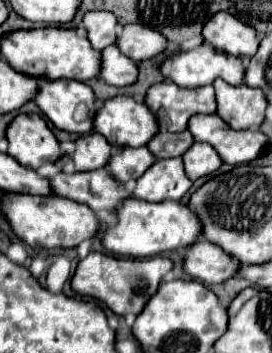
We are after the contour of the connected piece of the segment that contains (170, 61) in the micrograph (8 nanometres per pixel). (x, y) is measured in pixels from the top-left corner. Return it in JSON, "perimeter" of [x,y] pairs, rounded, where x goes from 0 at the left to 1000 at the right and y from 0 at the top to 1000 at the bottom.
{"perimeter":[[[746,119],[739,130],[724,130],[710,142],[651,142],[651,147],[636,147],[621,164],[607,164],[585,181],[585,204],[607,221],[621,221],[629,232],[643,232],[651,244],[724,249],[724,244],[776,238],[790,221],[820,221],[842,238],[886,238],[901,187],[893,187],[893,170],[879,159],[849,159],[849,153],[805,147],[783,130],[768,130],[761,119]]]}

